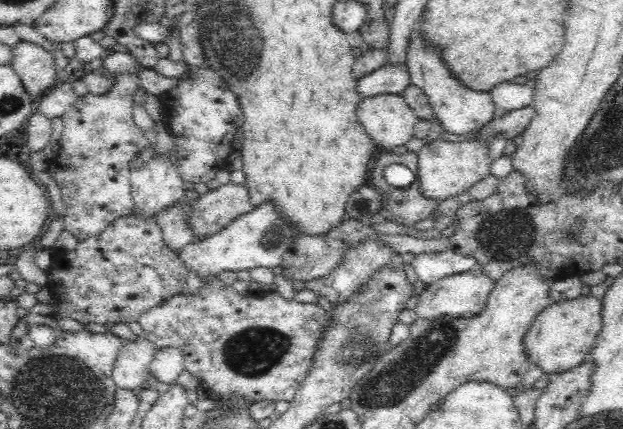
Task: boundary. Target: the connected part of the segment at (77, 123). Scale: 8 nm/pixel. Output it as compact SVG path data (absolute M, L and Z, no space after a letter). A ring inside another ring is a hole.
M115 73L113 86L104 95L90 92L78 97L77 102L61 117L63 133L59 139L60 152L48 167L61 190L65 204L63 215L64 229L71 232L77 240L88 238L102 232L116 218L137 212L132 198L129 177L133 169L132 160L151 144L151 136L144 134L132 119L134 96L139 92L140 78L137 73Z

